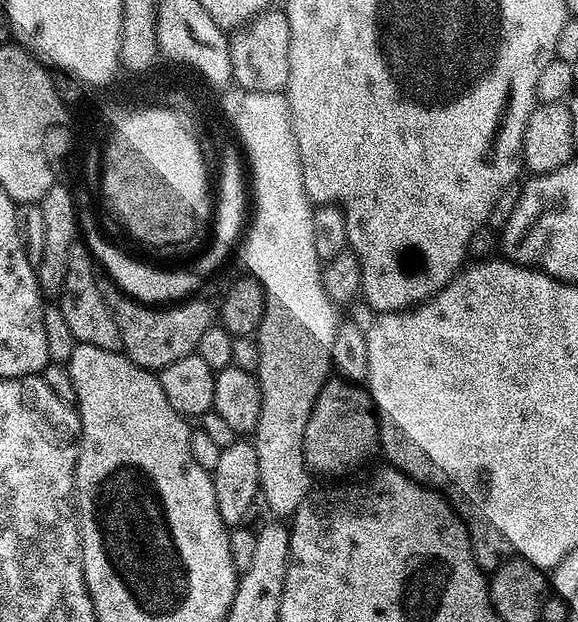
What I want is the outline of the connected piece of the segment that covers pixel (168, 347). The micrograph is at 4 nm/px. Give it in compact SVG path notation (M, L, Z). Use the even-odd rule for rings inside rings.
M101 274L98 278L98 289L112 310L114 321L118 321L118 333L122 333L123 354L128 360L147 371L158 373L166 365L174 365L182 357L195 352L198 341L202 341L202 333L214 323L214 307L203 303L198 297L175 305L149 305L132 298L116 286L111 276Z

